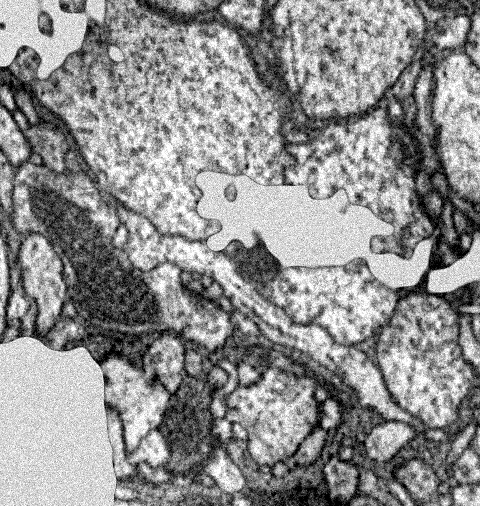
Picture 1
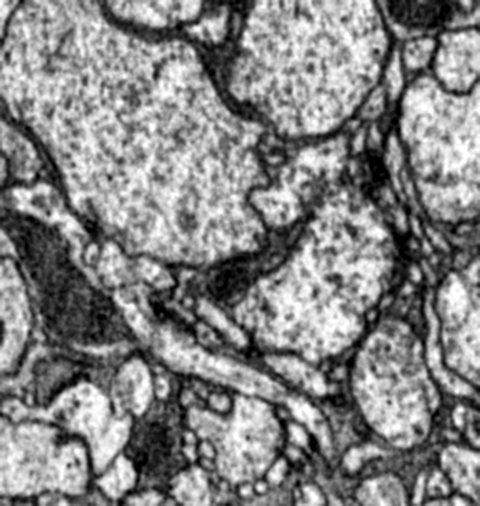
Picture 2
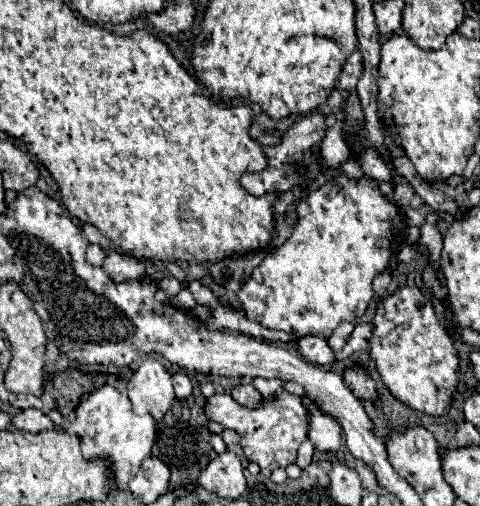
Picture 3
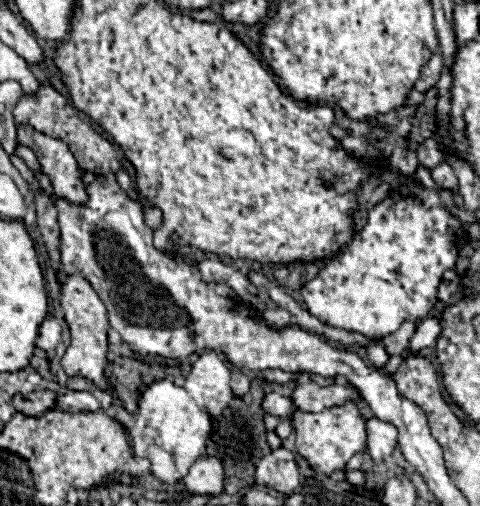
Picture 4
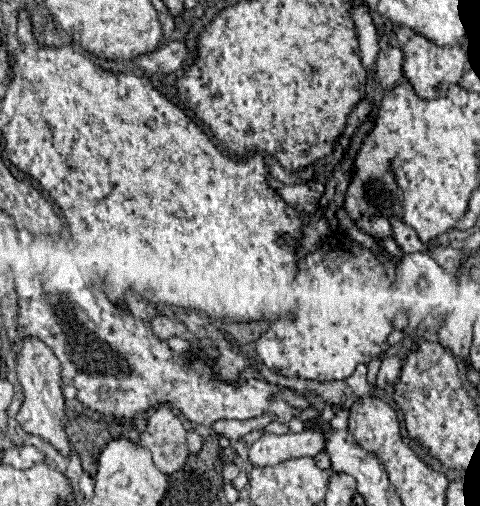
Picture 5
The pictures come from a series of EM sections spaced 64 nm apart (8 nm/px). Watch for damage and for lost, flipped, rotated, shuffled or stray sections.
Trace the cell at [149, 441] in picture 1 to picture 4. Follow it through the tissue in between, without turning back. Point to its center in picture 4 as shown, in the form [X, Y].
[206, 478]

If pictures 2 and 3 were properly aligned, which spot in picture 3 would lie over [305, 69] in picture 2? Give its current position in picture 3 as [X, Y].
[281, 47]

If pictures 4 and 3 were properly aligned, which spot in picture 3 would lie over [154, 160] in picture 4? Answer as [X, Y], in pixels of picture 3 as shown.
[82, 173]

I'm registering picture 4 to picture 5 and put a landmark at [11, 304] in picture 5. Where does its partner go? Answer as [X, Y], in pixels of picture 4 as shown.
[58, 247]

